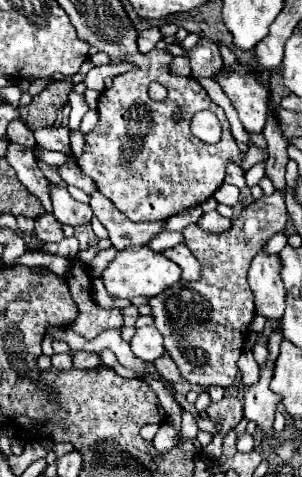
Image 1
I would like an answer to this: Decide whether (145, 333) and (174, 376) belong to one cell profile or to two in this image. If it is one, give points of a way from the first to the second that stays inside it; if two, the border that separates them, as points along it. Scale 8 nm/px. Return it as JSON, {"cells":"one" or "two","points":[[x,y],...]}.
{"cells":"two","points":[[153,361],[160,359],[162,356],[168,355]]}

